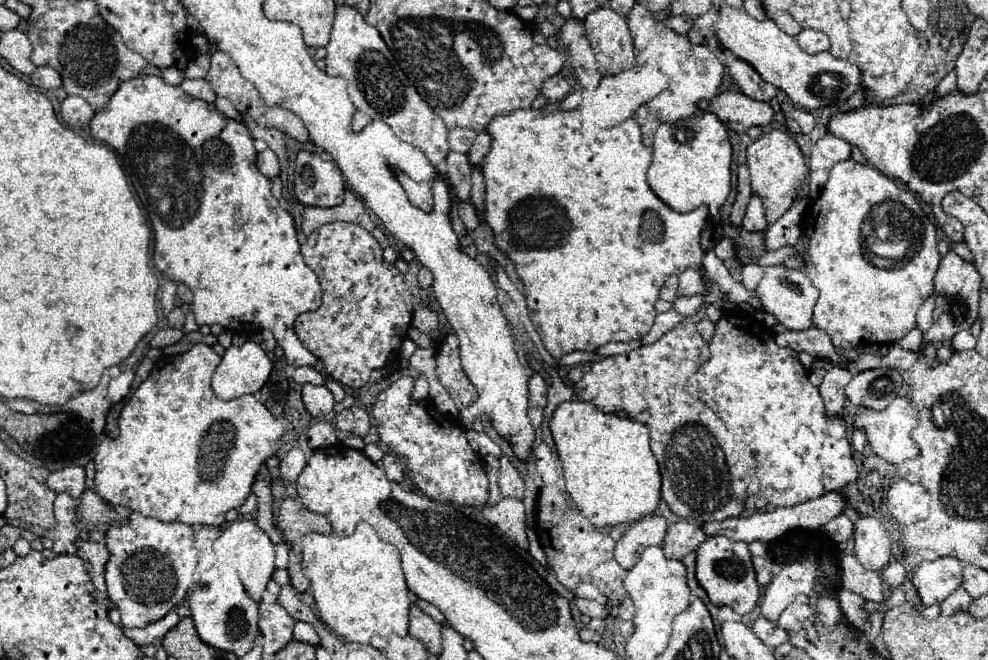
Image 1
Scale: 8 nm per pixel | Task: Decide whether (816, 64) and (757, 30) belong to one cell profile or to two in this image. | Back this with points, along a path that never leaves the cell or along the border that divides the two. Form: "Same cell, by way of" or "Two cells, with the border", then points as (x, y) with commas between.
Same cell, by way of (812, 69), (792, 58)

